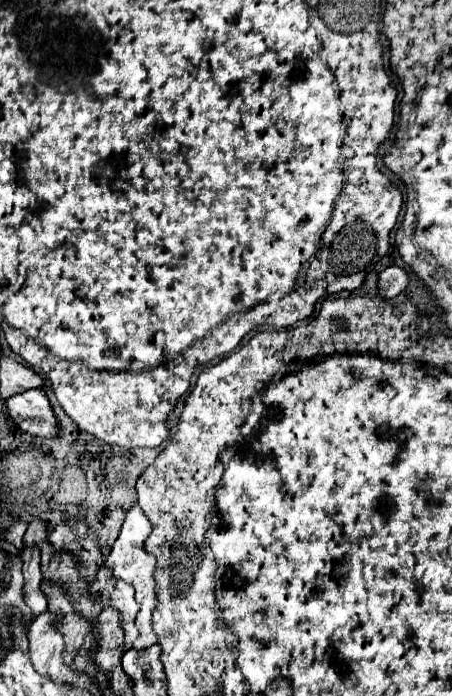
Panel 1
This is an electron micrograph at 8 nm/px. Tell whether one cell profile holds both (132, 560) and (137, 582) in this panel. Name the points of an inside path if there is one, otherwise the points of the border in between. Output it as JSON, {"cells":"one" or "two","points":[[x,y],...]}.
{"cells":"one","points":[[138,571]]}

